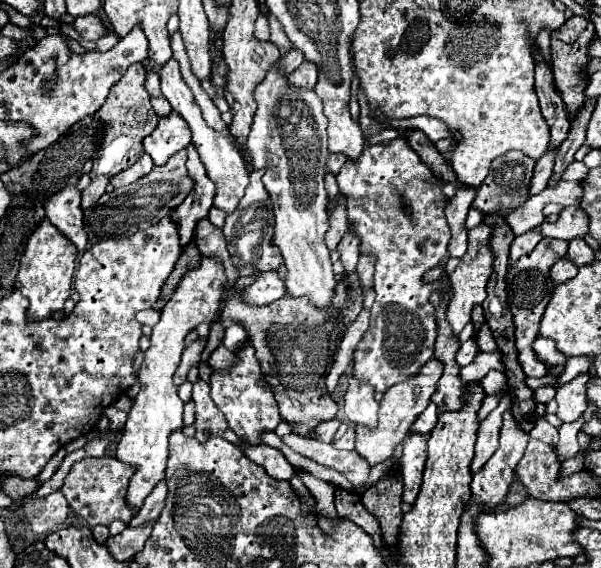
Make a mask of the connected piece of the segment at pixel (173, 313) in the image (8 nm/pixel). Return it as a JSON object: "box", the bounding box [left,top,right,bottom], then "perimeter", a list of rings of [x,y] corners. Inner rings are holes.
{"box":[117,259,225,513],"perimeter":[[[201,259],[201,265],[193,271],[189,271],[179,287],[175,289],[173,297],[167,301],[167,305],[161,311],[159,323],[153,327],[151,333],[151,347],[145,351],[145,359],[139,369],[139,381],[141,391],[135,397],[135,403],[129,411],[129,419],[121,431],[121,439],[117,443],[117,459],[133,465],[137,471],[129,481],[127,491],[127,503],[133,507],[133,513],[137,513],[143,507],[145,497],[153,491],[153,487],[165,477],[165,465],[169,457],[167,441],[173,431],[179,431],[183,427],[181,415],[183,415],[183,401],[177,395],[177,387],[173,385],[173,373],[179,365],[181,353],[185,349],[183,339],[189,331],[193,331],[199,323],[207,321],[211,323],[219,311],[221,301],[221,287],[225,285],[225,273],[223,265],[217,259]]]}

